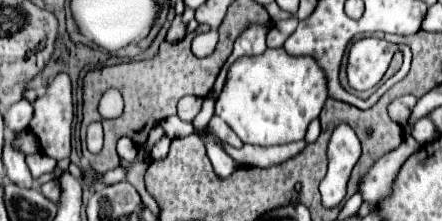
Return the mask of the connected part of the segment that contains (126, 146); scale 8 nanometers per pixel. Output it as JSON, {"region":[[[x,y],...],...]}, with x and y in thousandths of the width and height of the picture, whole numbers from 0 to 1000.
{"region":[[[269,615],[260,661],[265,661],[265,697],[274,715],[305,715],[310,706],[310,661],[287,615]]]}

